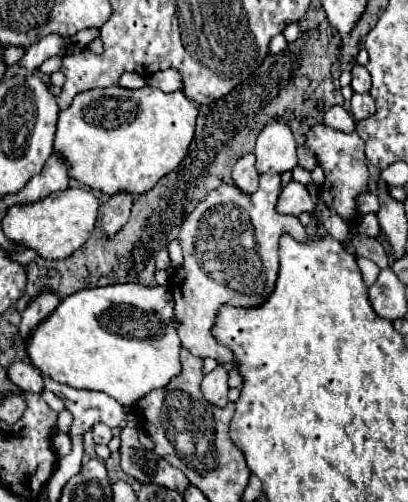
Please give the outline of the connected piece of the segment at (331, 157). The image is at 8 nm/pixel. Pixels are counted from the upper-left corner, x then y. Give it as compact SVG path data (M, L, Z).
M316 124L306 134L306 146L324 168L326 182L320 186L320 200L336 212L344 222L354 222L358 214L358 196L368 192L368 166L364 156L364 142L356 132L340 132L326 124Z

